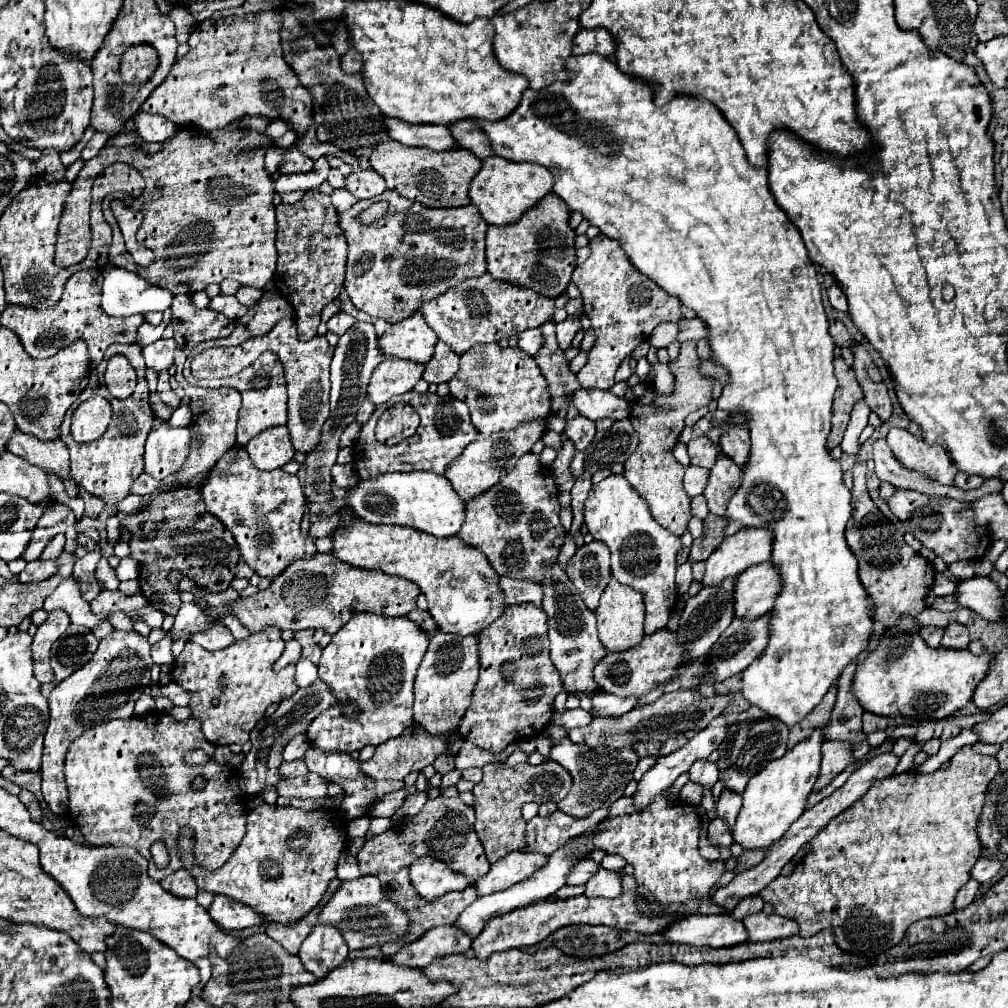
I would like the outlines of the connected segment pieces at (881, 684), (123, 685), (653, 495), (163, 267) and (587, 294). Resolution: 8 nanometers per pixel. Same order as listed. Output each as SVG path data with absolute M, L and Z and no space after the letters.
M905 618L889 628L869 658L857 666L853 694L867 712L879 716L911 716L919 720L943 720L965 708L977 684L987 676L993 654L971 654L955 648L929 648L919 636L915 618Z
M115 630L113 634L101 640L97 652L81 670L77 670L71 678L65 678L63 682L55 684L49 696L51 722L45 734L45 752L43 752L43 768L41 768L43 798L55 816L59 818L67 816L69 796L67 796L67 784L63 780L63 760L67 748L87 728L93 728L95 724L133 716L135 702L143 694L145 686L149 686L149 668L153 666L149 648L151 646L147 638L143 638L135 630L133 632Z
M683 342L679 360L671 364L671 372L675 376L675 392L661 396L651 388L643 398L637 398L631 404L631 422L639 432L641 442L625 462L623 476L649 504L653 518L675 536L683 536L687 532L687 524L691 520L691 496L687 496L683 490L685 468L673 458L671 450L679 440L681 430L685 428L685 416L701 406L707 406L711 402L713 390L713 380L699 372L699 364L701 358L695 352L695 342Z
M231 128L201 134L189 134L185 130L179 130L179 136L167 140L163 144L163 150L157 154L125 146L123 162L139 170L145 178L145 192L141 194L141 198L131 200L129 208L143 212L141 242L145 248L153 250L155 258L149 268L137 266L126 250L119 226L115 224L113 242L109 246L109 262L139 274L149 284L161 286L171 294L191 294L197 290L205 290L209 284L223 282L225 278L233 278L245 286L263 290L263 286L273 278L277 258L277 220L275 206L271 204L275 190L273 180L265 170L265 150L269 146L271 138L261 132Z
M597 236L589 242L591 256L575 268L573 282L581 290L585 314L591 320L591 328L597 332L597 344L589 350L589 360L577 380L583 388L609 390L613 376L621 362L633 354L633 350L651 336L653 328L661 322L683 320L681 302L677 296L669 296L651 278L643 276L627 258L627 254L607 236Z

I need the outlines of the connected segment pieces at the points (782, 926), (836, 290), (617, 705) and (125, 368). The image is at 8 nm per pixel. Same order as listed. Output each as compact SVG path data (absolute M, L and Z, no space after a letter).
M757 912L747 918L743 918L743 924L747 928L751 942L765 942L765 940L777 940L797 934L797 924L791 918L777 916L777 914L765 914Z
M833 284L827 294L829 294L829 302L831 302L831 306L833 306L835 310L847 312L847 298L845 298L843 290L841 290L837 284Z
M595 692L589 698L591 698L593 708L595 708L597 714L601 714L601 716L613 716L613 718L627 714L631 708L635 708L635 702L637 702L635 696L619 698L619 696L607 694L607 692Z
M113 356L107 366L107 388L117 398L127 398L137 384L135 368L125 356Z

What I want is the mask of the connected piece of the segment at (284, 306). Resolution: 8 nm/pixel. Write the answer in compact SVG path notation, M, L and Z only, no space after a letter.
M265 292L263 298L237 320L235 332L227 338L217 338L215 342L217 346L239 346L243 340L267 334L279 320L293 316L295 312L287 298L283 298L279 292Z

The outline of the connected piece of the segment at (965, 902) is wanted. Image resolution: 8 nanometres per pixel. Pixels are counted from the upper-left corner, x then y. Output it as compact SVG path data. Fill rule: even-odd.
M971 878L971 880L961 888L961 892L957 894L957 898L955 898L955 908L965 908L965 906L969 906L969 904L975 900L975 896L977 896L979 886L981 886L981 884Z

